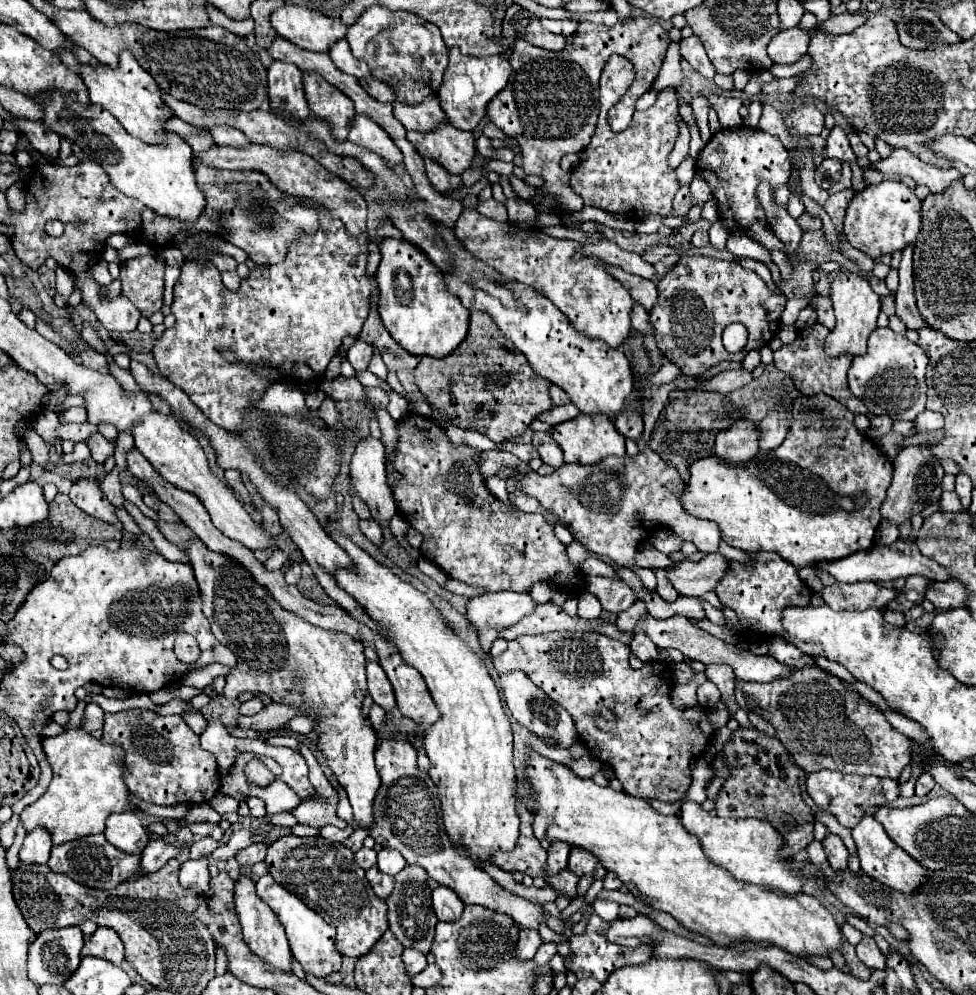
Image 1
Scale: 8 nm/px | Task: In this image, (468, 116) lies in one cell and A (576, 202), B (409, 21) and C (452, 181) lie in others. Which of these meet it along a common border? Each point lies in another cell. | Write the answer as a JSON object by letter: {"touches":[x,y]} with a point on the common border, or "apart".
{"A":{"touches":[503,88]},"B":{"touches":[443,72]},"C":"apart"}

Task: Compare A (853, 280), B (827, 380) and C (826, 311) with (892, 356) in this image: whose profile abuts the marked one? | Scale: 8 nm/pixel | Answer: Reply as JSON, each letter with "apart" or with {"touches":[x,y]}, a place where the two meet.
{"A":{"touches":[866,344]},"B":{"touches":[851,390]},"C":"apart"}

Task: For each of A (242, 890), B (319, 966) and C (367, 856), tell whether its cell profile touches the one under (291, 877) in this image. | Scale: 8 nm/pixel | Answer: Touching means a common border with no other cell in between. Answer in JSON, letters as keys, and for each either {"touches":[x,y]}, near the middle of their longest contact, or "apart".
{"A":"apart","B":{"touches":[311,909]},"C":{"touches":[357,862]}}

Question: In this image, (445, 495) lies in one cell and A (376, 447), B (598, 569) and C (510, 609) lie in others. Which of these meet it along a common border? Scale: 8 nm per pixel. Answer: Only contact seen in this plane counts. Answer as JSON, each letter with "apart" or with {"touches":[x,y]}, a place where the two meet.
{"A":{"touches":[393,499]},"B":{"touches":[582,573]},"C":{"touches":[509,590]}}

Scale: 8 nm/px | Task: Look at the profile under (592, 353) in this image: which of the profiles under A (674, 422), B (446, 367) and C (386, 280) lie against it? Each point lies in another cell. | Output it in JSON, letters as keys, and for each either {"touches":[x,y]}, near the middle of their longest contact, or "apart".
{"A":"apart","B":{"touches":[513,344]},"C":{"touches":[455,295]}}

